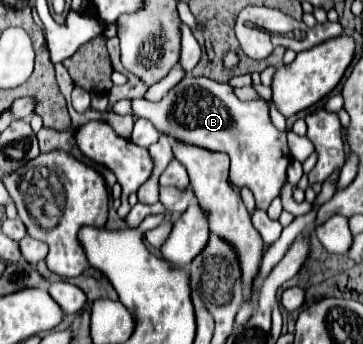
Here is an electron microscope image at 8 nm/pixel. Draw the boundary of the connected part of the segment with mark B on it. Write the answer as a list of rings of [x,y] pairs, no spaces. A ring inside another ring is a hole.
[[[185,73],[185,77],[157,103],[133,99],[133,111],[137,117],[149,119],[159,133],[175,141],[211,151],[225,151],[230,159],[230,181],[253,191],[257,209],[267,209],[287,183],[287,167],[291,163],[287,133],[271,123],[269,103],[263,99],[243,103],[235,97],[231,85]]]

